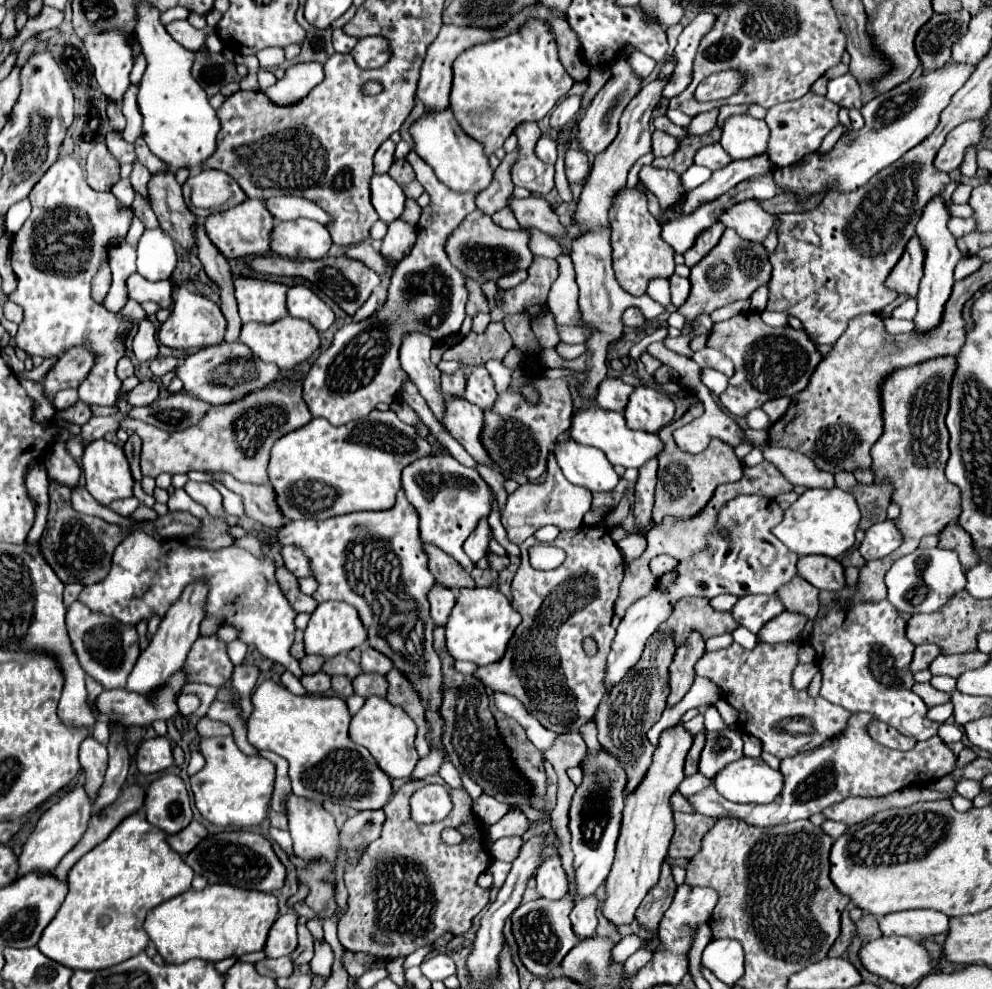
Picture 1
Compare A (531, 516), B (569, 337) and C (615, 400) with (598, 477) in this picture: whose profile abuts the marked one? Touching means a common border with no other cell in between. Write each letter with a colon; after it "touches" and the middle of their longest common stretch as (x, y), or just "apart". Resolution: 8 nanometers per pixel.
A: touches (568, 479)
B: apart
C: apart

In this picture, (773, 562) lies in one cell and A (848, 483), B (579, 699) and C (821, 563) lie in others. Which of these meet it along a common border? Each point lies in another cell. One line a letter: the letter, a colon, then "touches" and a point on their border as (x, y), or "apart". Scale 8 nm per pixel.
A: apart
B: touches (607, 660)
C: touches (796, 565)

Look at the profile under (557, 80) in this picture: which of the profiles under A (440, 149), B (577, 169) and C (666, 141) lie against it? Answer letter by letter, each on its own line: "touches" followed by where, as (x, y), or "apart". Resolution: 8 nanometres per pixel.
A: touches (467, 132)
B: apart
C: apart

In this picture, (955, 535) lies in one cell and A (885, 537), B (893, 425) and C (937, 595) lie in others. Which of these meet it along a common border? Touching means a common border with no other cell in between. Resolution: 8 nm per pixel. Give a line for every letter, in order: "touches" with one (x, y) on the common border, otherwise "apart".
A: apart
B: touches (945, 526)
C: touches (957, 555)

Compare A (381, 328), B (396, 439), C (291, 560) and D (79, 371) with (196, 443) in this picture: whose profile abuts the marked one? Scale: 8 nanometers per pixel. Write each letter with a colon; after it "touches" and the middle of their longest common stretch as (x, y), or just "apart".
A: touches (304, 401)
B: touches (279, 440)
C: apart
D: apart

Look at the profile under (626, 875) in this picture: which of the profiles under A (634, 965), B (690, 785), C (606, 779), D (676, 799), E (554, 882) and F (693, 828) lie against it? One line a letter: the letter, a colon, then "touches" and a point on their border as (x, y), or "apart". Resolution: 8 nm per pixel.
A: apart
B: touches (681, 782)
C: touches (617, 838)
D: touches (670, 803)
E: apart
F: touches (673, 833)

